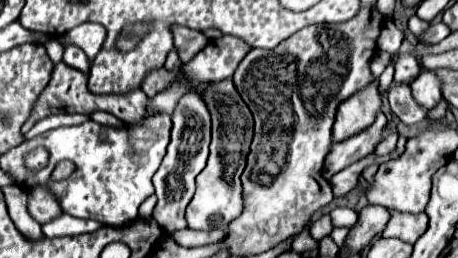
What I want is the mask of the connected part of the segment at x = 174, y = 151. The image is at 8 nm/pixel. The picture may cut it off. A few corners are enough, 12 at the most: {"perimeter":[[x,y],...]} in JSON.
{"perimeter":[[193,92],[177,102],[171,142],[153,176],[167,234],[185,228],[205,168],[211,118]]}

